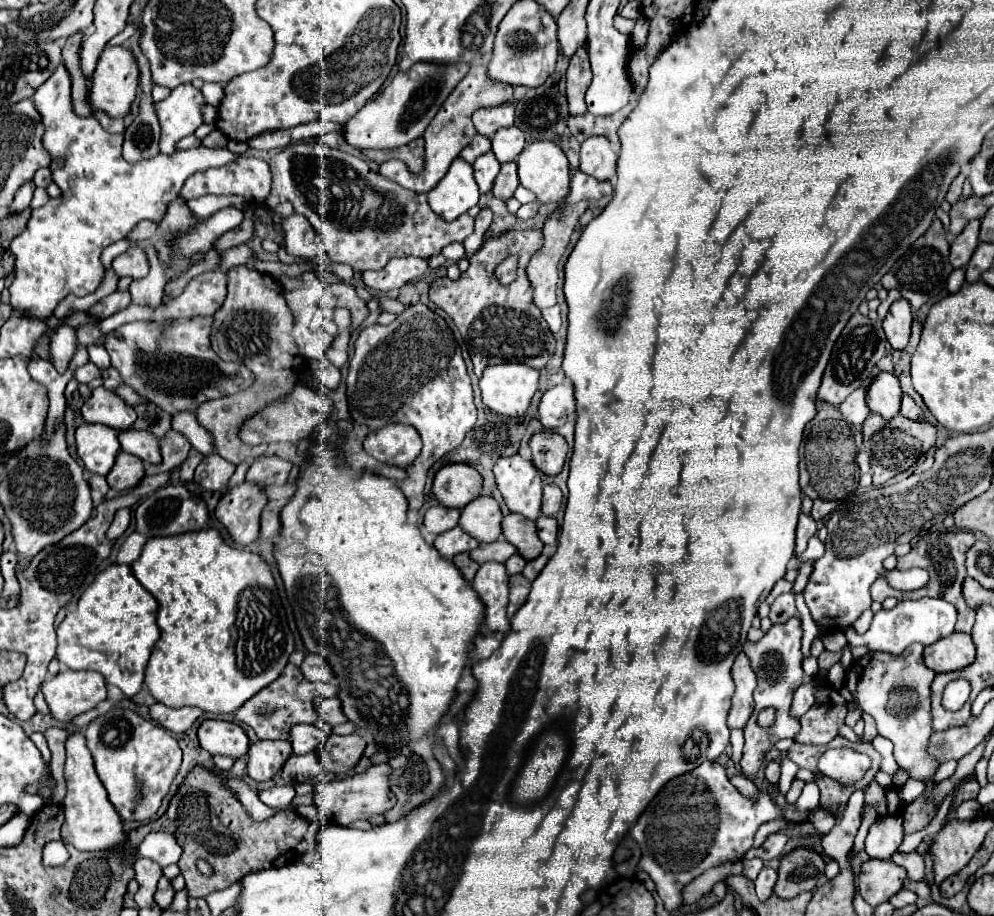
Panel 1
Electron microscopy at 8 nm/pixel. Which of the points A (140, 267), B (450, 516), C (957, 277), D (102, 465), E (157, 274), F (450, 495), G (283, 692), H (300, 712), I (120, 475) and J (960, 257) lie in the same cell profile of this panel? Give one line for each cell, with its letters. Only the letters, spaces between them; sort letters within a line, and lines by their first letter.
A
B
C
D
E
F
G H
I
J

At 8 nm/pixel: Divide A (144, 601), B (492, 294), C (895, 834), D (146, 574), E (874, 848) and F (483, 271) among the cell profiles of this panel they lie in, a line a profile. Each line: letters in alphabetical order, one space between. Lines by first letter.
A
B F
C E
D

